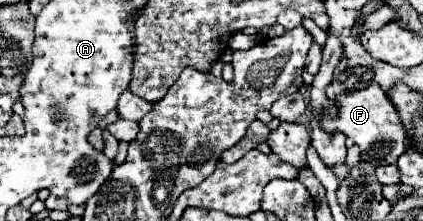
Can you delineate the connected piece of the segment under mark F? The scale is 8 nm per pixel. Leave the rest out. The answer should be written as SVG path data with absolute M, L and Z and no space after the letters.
M376 83L368 85L362 91L340 95L336 99L336 109L338 109L336 115L324 113L324 117L320 121L320 127L326 133L344 133L354 143L358 143L360 149L362 149L362 159L364 161L372 163L374 167L392 165L392 163L398 161L400 153L404 153L404 149L406 149L404 125L400 123L394 105L390 103L386 93Z

